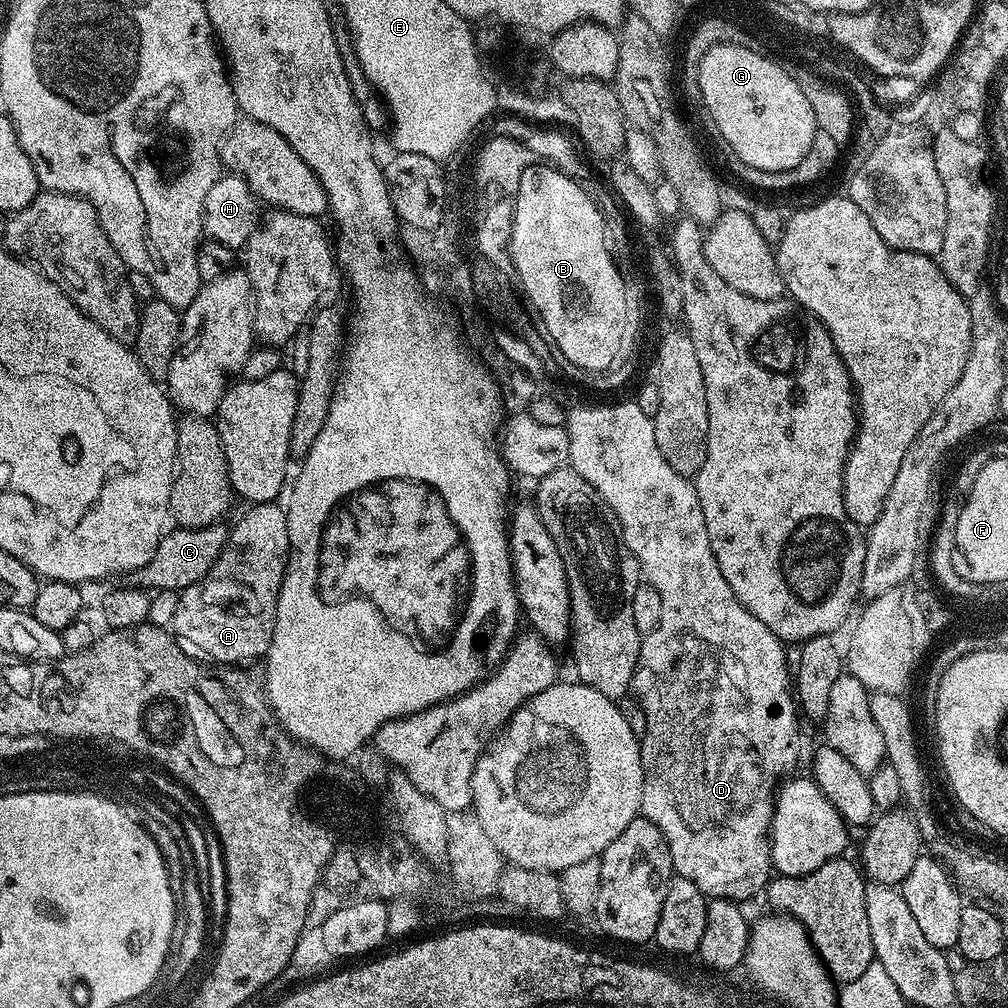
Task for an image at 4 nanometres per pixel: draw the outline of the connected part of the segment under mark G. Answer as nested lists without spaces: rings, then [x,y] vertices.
[[[716,45],[707,50],[702,61],[704,68],[697,74],[700,84],[704,84],[701,105],[708,111],[717,134],[728,143],[727,151],[755,168],[778,169],[796,164],[800,156],[804,156],[808,140],[812,140],[812,112],[808,112],[808,104],[804,104],[804,96],[796,92],[796,84],[792,84],[776,64],[752,56],[752,52],[744,52],[744,48],[719,48]]]

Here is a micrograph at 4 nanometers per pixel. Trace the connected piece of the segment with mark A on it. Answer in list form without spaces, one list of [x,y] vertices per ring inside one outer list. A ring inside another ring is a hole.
[[[276,502],[271,504],[253,504],[247,510],[249,512],[246,513],[236,525],[231,525],[228,533],[228,545],[222,550],[222,554],[214,562],[214,566],[211,570],[209,570],[209,572],[207,572],[198,582],[194,582],[194,586],[190,586],[179,593],[180,601],[178,602],[178,610],[174,614],[170,628],[176,637],[177,644],[180,645],[180,649],[182,649],[187,656],[191,656],[193,660],[211,662],[216,666],[221,666],[220,664],[244,664],[247,660],[258,659],[259,656],[260,659],[267,657],[268,647],[272,644],[272,631],[274,630],[274,618],[276,617],[276,603],[278,602],[280,587],[284,581],[284,573],[288,571],[288,547],[290,546],[290,538],[288,537],[288,514],[287,511]],[[231,604],[237,604],[244,612],[231,612],[231,610],[228,609]]]

